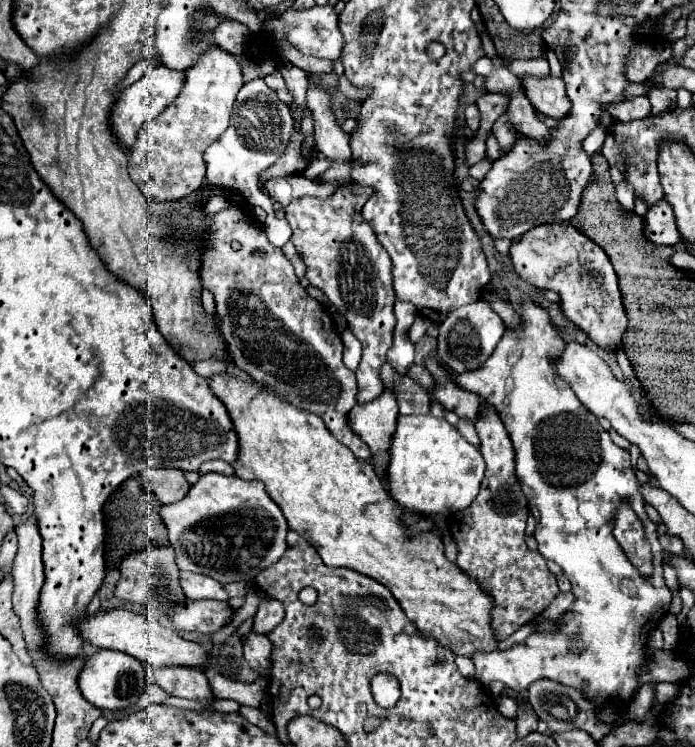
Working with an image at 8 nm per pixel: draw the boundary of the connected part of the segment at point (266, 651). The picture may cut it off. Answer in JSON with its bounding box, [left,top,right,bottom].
[243,630,273,674]

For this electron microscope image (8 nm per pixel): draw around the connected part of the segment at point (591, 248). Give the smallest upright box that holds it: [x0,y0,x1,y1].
[511,222,627,356]

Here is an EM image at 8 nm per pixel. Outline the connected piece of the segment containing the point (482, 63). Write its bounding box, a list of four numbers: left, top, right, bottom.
[471,56,497,76]

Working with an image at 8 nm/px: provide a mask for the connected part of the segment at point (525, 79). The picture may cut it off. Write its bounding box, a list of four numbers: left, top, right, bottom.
[521,74,569,118]

